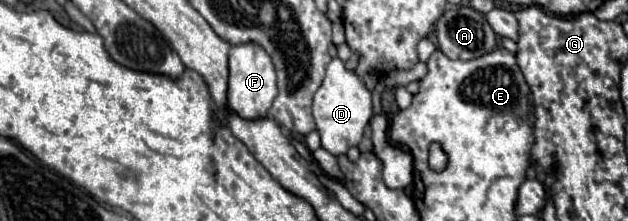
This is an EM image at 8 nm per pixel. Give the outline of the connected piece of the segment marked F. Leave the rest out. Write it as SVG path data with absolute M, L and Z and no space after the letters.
M256 42L238 44L230 48L230 80L228 80L228 106L242 118L254 120L268 114L276 98L276 72L270 54Z

